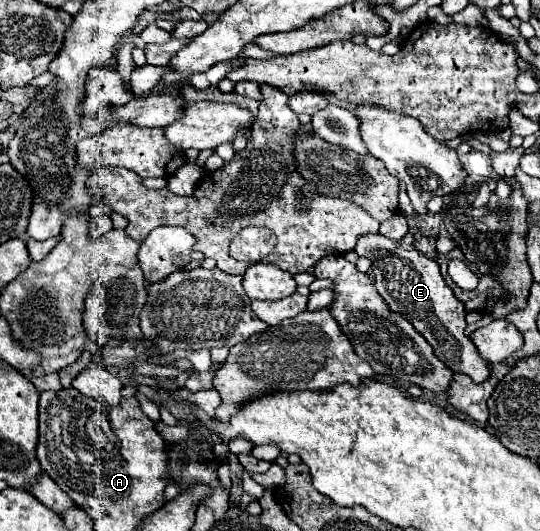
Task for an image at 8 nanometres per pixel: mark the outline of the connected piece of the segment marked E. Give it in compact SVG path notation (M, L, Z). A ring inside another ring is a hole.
M374 233L358 239L354 251L372 261L374 285L378 293L384 297L384 301L392 311L404 315L414 325L414 329L432 345L434 355L442 359L442 363L446 363L454 373L462 371L470 375L476 383L486 381L486 377L490 377L490 369L486 361L478 355L478 349L474 347L470 337L464 333L466 327L464 303L456 299L452 289L444 283L438 263L418 253L412 247L412 241L414 237L406 235L402 243L396 245L394 241L382 237L380 233Z

